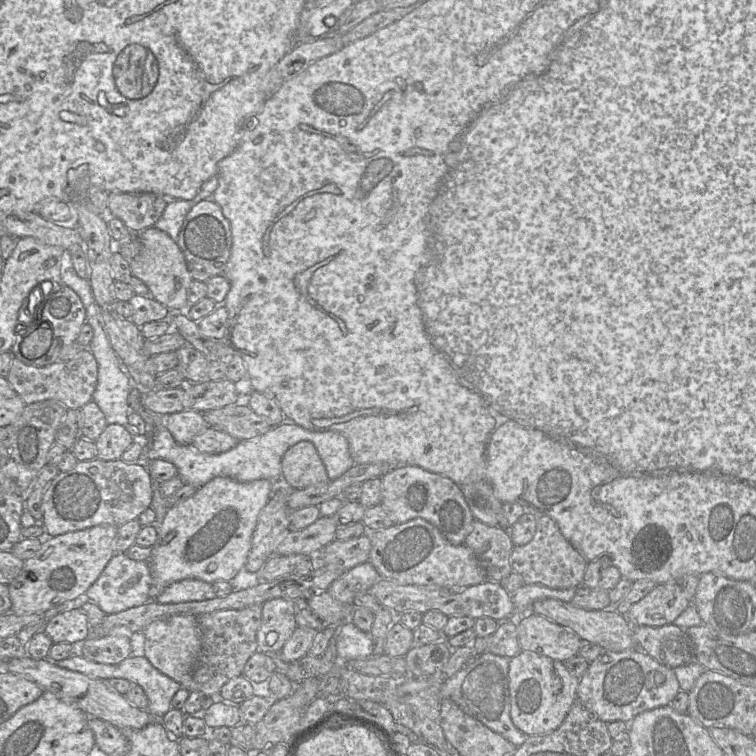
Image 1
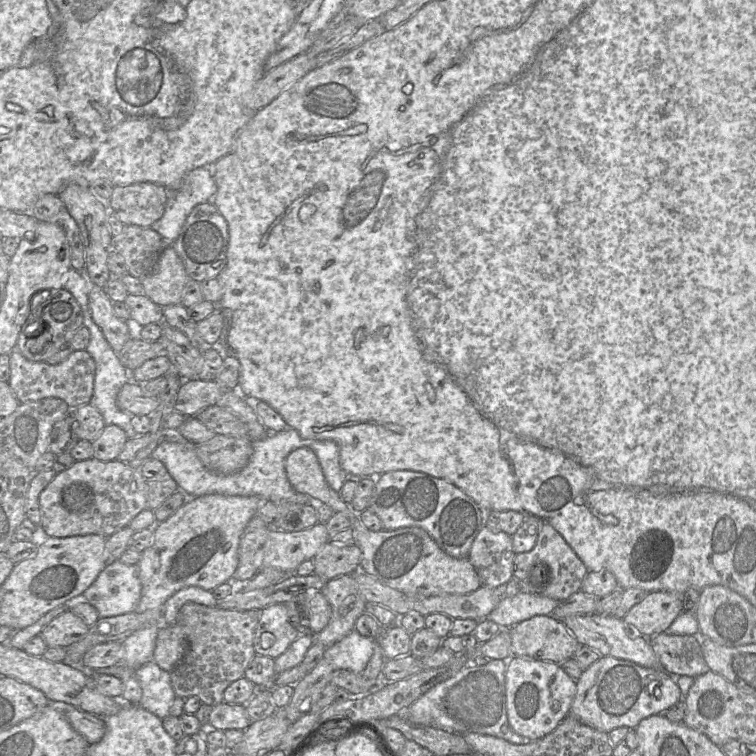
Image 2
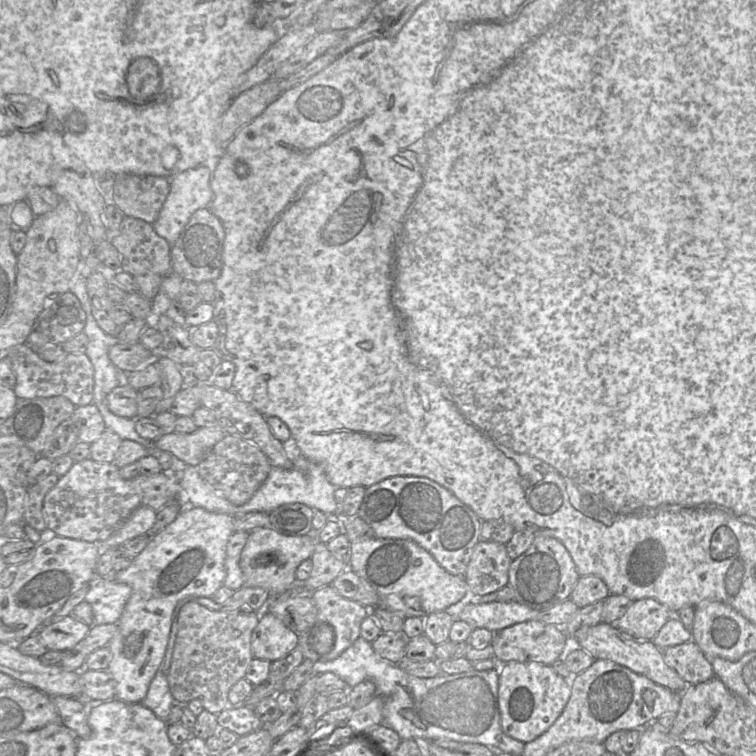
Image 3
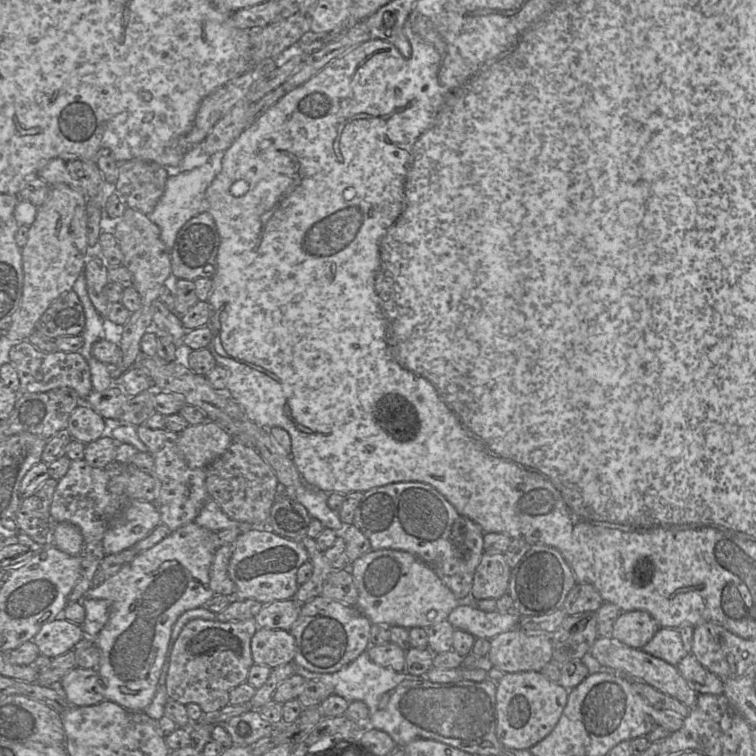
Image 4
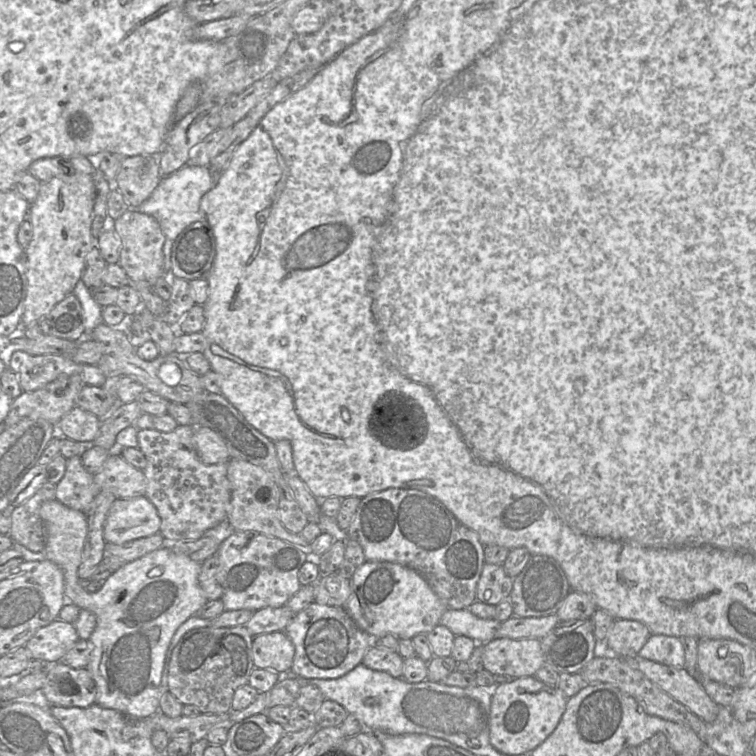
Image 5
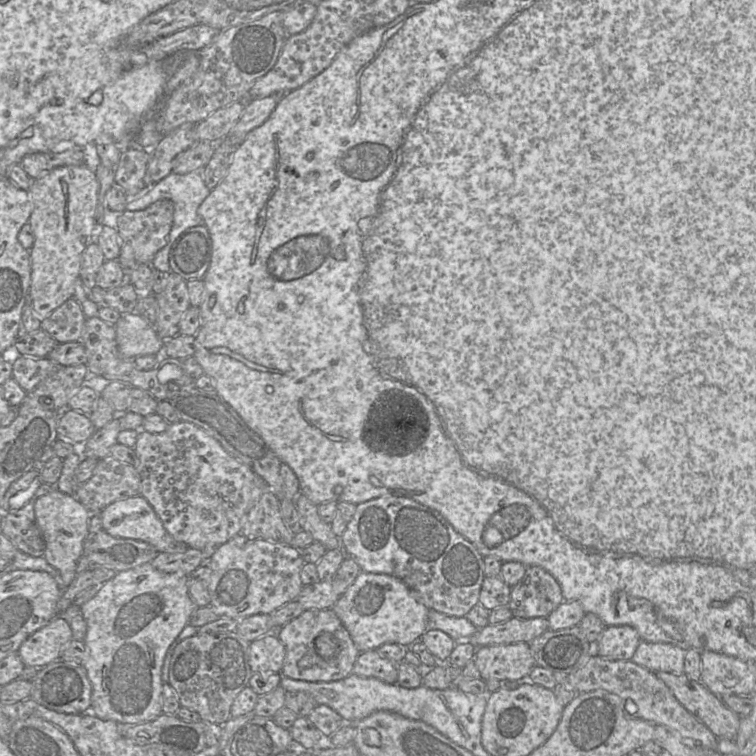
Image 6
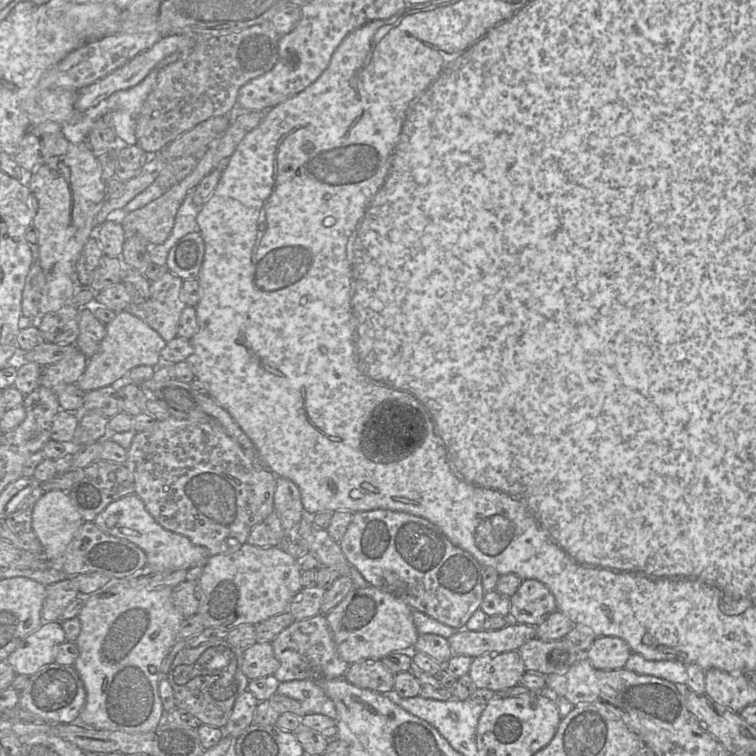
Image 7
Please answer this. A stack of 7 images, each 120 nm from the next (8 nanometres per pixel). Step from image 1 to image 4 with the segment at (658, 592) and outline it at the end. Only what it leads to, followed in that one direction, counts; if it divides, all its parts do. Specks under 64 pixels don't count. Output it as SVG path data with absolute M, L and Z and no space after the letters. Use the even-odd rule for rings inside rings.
M622 611L616 619L612 638L629 647L644 647L658 631L660 625L646 611Z

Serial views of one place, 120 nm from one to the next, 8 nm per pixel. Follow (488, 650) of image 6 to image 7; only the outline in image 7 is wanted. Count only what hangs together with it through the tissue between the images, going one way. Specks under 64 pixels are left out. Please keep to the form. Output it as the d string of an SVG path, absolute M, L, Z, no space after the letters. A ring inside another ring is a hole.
M512 650L473 658L468 674L477 688L499 692L518 685L525 672L519 651Z

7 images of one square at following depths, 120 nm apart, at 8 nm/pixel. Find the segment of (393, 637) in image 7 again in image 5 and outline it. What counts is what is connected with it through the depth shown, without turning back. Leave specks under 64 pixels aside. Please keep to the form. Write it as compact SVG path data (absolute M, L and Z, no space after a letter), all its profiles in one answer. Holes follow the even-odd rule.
M365 561L354 572L351 578L351 594L344 608L357 626L372 638L393 634L399 639L412 639L421 633L427 635L440 624L440 618L447 610L444 602L416 571L393 562L375 561Z

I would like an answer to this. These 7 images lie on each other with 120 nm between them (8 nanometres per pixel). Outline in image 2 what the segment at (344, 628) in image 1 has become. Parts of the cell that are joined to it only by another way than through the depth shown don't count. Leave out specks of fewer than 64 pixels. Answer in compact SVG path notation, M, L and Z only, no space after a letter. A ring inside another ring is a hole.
M353 629L348 635L326 648L323 658L334 669L361 674L374 650L374 639L364 637Z

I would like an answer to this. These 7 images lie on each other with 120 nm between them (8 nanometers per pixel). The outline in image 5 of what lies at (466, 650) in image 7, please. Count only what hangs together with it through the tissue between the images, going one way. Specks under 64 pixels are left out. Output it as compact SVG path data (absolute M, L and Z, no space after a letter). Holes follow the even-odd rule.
M556 614L541 617L513 615L499 625L495 638L542 639L559 623L560 620Z

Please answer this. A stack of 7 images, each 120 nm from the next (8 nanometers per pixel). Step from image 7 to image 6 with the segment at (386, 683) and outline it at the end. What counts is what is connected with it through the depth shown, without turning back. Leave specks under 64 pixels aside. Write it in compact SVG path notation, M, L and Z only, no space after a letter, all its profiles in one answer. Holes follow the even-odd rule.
M377 650L360 652L352 673L361 677L377 678L388 684L398 681L398 664L379 655Z

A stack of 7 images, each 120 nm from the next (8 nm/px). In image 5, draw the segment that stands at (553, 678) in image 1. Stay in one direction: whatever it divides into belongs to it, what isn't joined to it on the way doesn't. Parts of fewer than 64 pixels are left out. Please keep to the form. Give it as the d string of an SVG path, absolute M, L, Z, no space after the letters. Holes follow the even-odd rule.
M535 676L515 678L492 689L489 738L492 746L506 755L529 754L557 727L567 704L557 686L547 685Z

